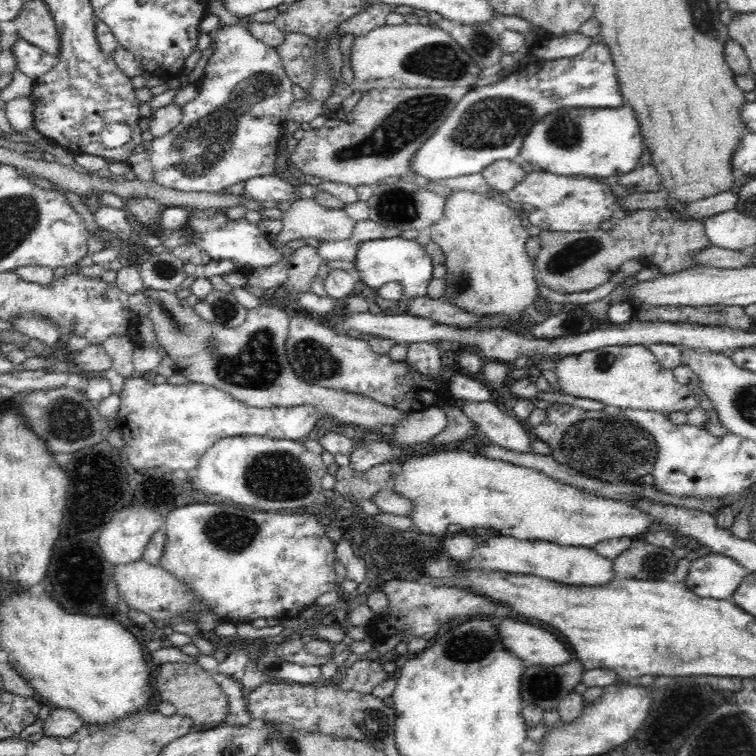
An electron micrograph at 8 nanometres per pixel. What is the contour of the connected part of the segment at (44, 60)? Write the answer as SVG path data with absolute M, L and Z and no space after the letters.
M21 37L11 48L14 51L14 57L16 57L16 68L33 79L46 74L58 60L53 53L47 53Z

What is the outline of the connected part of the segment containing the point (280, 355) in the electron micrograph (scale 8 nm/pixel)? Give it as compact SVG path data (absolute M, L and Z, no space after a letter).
M144 288L144 294L148 297L150 312L147 317L153 322L155 330L155 346L164 355L170 356L174 361L175 372L186 377L187 382L204 384L206 386L219 388L230 393L236 400L254 406L256 408L270 408L283 405L311 406L318 409L322 416L329 416L339 425L352 425L352 427L374 429L380 424L396 426L400 419L407 417L410 412L396 411L390 406L376 403L374 399L368 399L366 395L334 390L328 387L313 385L294 372L293 365L289 363L286 352L286 338L289 335L290 317L279 304L263 302L257 307L250 309L246 320L236 328L226 328L224 325L215 325L205 321L192 306L182 306L180 299L173 291L159 291L158 289Z

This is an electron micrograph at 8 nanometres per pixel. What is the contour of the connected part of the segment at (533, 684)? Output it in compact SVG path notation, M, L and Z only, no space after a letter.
M574 658L558 666L536 665L522 675L522 700L538 705L545 712L557 709L560 700L580 689L584 665Z

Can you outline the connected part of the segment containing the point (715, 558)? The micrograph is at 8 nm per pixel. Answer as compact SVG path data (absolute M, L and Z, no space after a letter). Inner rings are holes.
M710 552L696 559L690 562L691 568L684 583L690 587L690 591L704 598L730 599L734 590L740 586L740 582L749 574L736 560L722 554Z

